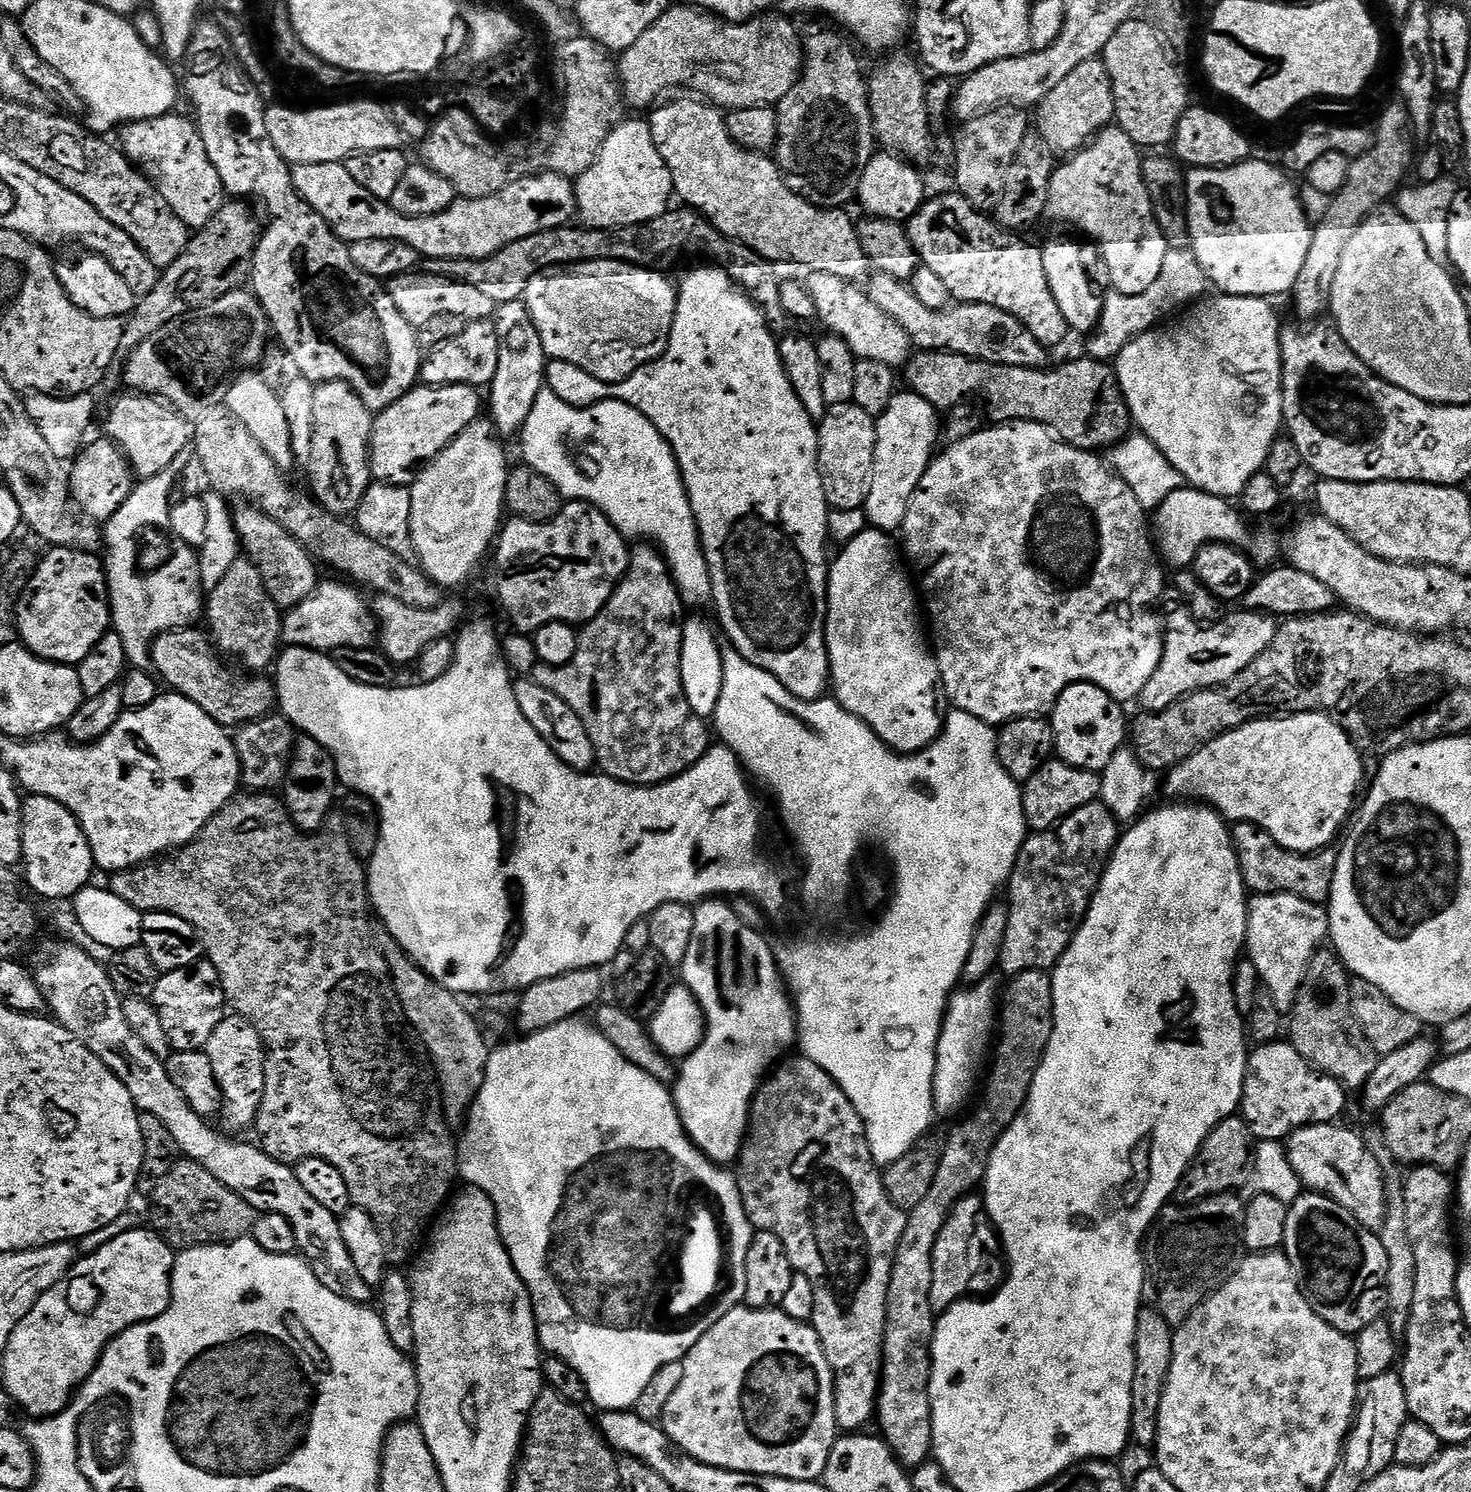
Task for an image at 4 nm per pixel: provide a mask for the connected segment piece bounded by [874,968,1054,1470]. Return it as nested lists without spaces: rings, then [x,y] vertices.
[[[1037,968],[1034,970],[1026,970],[1019,972],[1017,976],[1011,977],[1007,981],[1008,989],[1003,989],[1002,1003],[998,1008],[998,1031],[994,1036],[994,1047],[990,1052],[990,1064],[992,1060],[992,1069],[987,1069],[986,1075],[982,1080],[982,1091],[979,1093],[980,1105],[976,1109],[973,1107],[971,1111],[963,1117],[964,1121],[953,1130],[947,1133],[944,1142],[944,1153],[942,1154],[942,1162],[938,1162],[938,1174],[934,1174],[934,1186],[930,1186],[930,1190],[926,1194],[926,1198],[922,1198],[922,1202],[918,1202],[918,1206],[914,1206],[914,1210],[907,1213],[908,1221],[906,1222],[906,1230],[902,1230],[902,1242],[896,1251],[896,1257],[892,1263],[892,1277],[890,1278],[890,1286],[888,1287],[888,1301],[886,1302],[886,1330],[884,1331],[884,1361],[880,1363],[880,1393],[876,1399],[875,1423],[880,1423],[878,1429],[879,1435],[888,1443],[892,1453],[900,1460],[905,1469],[915,1470],[921,1468],[922,1465],[929,1463],[930,1457],[933,1455],[932,1450],[932,1407],[930,1406],[930,1394],[928,1387],[930,1386],[930,1374],[932,1373],[932,1339],[936,1333],[937,1313],[933,1312],[930,1306],[930,1278],[933,1274],[932,1259],[934,1258],[934,1242],[938,1242],[938,1234],[942,1230],[942,1226],[946,1226],[946,1218],[952,1213],[952,1207],[957,1202],[969,1194],[975,1193],[977,1189],[983,1185],[984,1175],[988,1169],[988,1163],[992,1157],[992,1151],[1000,1136],[1014,1122],[1014,1118],[1018,1118],[1018,1114],[1024,1108],[1026,1098],[1030,1094],[1030,1086],[1034,1082],[1034,1074],[1038,1074],[1038,1066],[1042,1062],[1042,1058],[1046,1054],[1046,1046],[1050,1042],[1050,1034],[1052,1033],[1052,1011],[1054,1010],[1054,990],[1052,989],[1052,977],[1048,972],[1039,972]]]

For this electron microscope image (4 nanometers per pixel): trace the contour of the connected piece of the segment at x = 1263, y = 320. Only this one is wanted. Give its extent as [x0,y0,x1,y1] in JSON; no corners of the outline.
[1114,294,1282,498]

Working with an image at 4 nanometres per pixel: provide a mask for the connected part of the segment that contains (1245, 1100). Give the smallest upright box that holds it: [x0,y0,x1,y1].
[1239,1043,1348,1141]

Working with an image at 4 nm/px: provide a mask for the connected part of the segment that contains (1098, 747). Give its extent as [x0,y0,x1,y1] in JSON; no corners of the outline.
[1050,684,1126,773]

